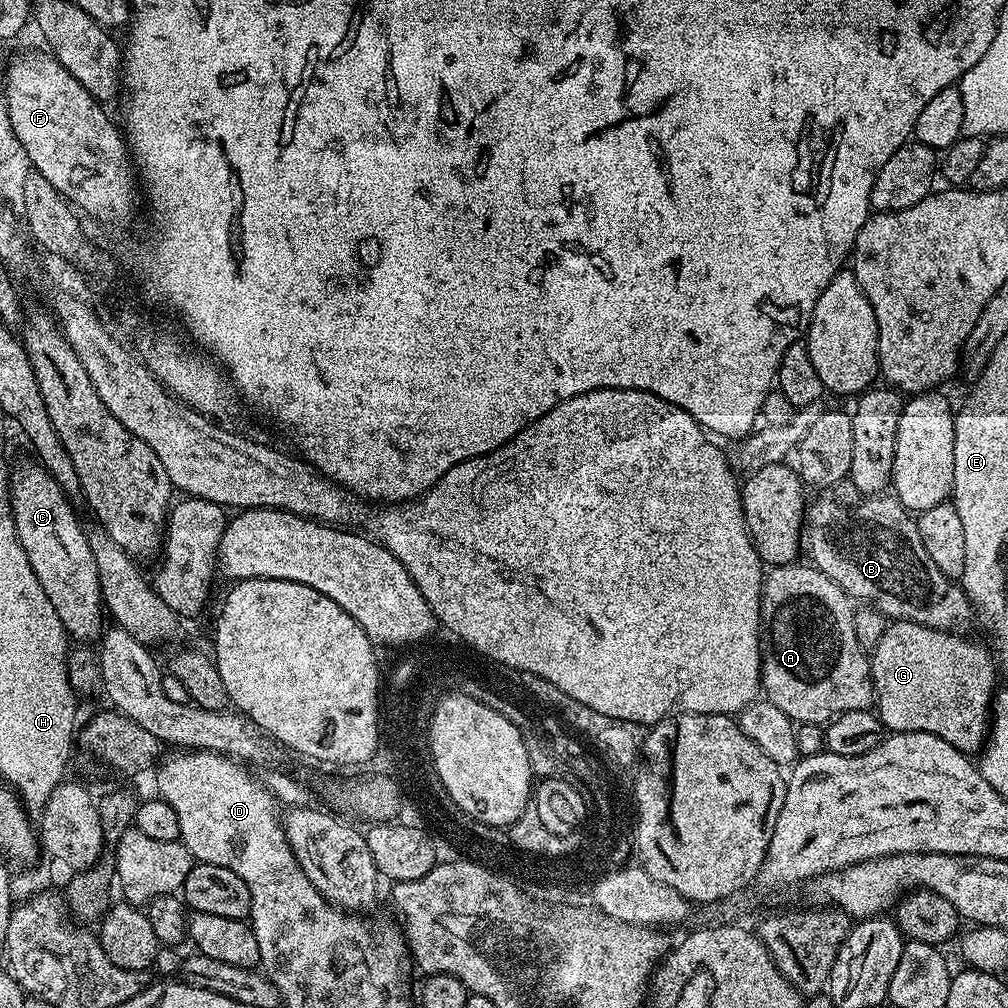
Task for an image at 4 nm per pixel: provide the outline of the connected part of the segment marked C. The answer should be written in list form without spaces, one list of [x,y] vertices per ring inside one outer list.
[[[39,462],[20,464],[17,468],[15,465],[11,469],[10,495],[18,542],[22,542],[30,566],[38,582],[42,582],[54,614],[58,614],[73,641],[99,641],[106,628],[106,616],[102,611],[98,567],[87,542],[85,525],[80,525],[70,500]]]

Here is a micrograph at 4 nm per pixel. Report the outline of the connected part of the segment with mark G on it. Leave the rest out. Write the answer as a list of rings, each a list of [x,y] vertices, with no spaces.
[[[908,620],[889,623],[882,642],[871,649],[872,687],[874,708],[889,733],[925,732],[950,742],[959,752],[976,754],[988,742],[992,722],[992,702],[997,691],[997,665],[994,656],[976,640],[967,640],[967,635],[943,632],[930,626],[914,624]]]

